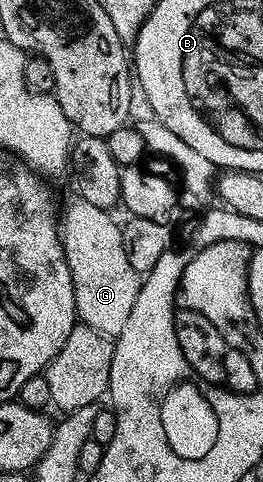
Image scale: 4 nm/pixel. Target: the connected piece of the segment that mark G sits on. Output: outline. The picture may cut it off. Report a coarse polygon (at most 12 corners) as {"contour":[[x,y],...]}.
{"contour":[[76,199],[62,248],[77,318],[109,339],[142,284],[109,210]]}

